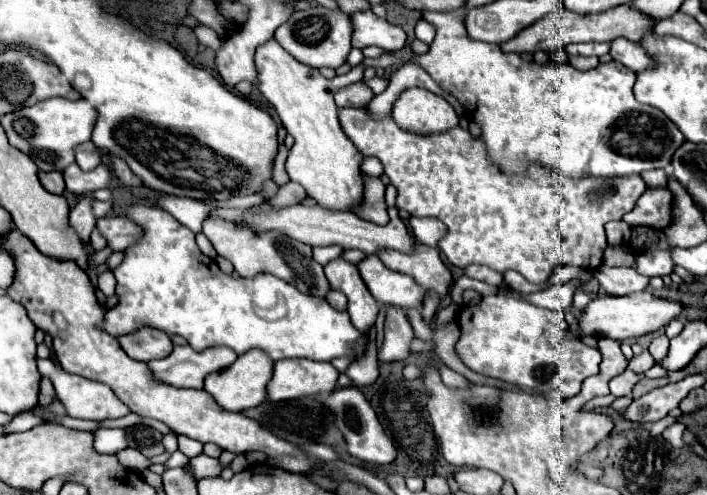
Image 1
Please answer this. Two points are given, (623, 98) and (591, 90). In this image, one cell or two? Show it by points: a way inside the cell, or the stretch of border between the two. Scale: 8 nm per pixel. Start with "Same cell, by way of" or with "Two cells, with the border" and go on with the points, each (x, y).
Same cell, by way of (625, 99), (623, 104)

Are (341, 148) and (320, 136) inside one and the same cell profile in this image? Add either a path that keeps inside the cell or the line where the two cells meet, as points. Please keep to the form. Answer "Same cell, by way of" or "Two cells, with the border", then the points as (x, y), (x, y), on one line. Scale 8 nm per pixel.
Same cell, by way of (331, 146)

